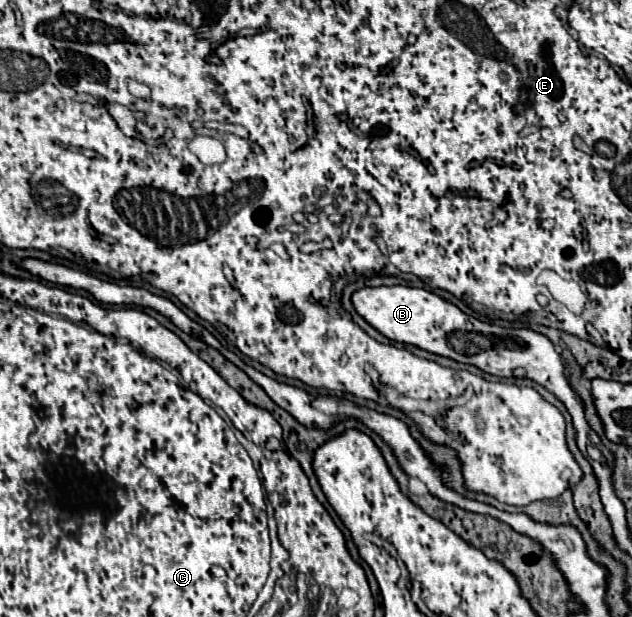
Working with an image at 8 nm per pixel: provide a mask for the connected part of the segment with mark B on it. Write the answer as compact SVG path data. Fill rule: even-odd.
M379 286L379 288L363 288L353 294L353 306L355 310L383 336L395 340L413 344L421 350L427 350L431 354L447 356L463 364L473 364L479 370L499 376L499 378L511 378L513 368L523 368L525 376L541 386L545 386L549 392L553 392L571 412L573 426L577 430L577 444L583 456L589 458L591 446L597 446L605 452L605 446L601 446L601 440L597 434L589 434L589 424L585 418L583 400L577 396L577 392L571 388L569 374L565 372L565 362L561 354L555 350L553 342L529 328L499 328L487 322L477 320L475 316L469 316L461 312L455 304L439 298L437 294L423 290L423 288L411 288L411 286ZM495 334L507 334L509 338L521 338L525 342L525 348L485 348L483 340L495 336Z

